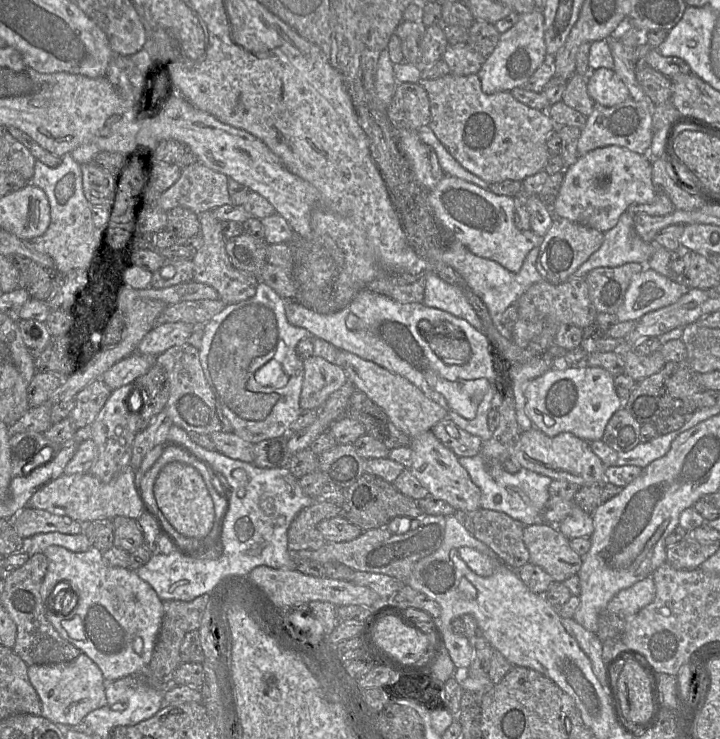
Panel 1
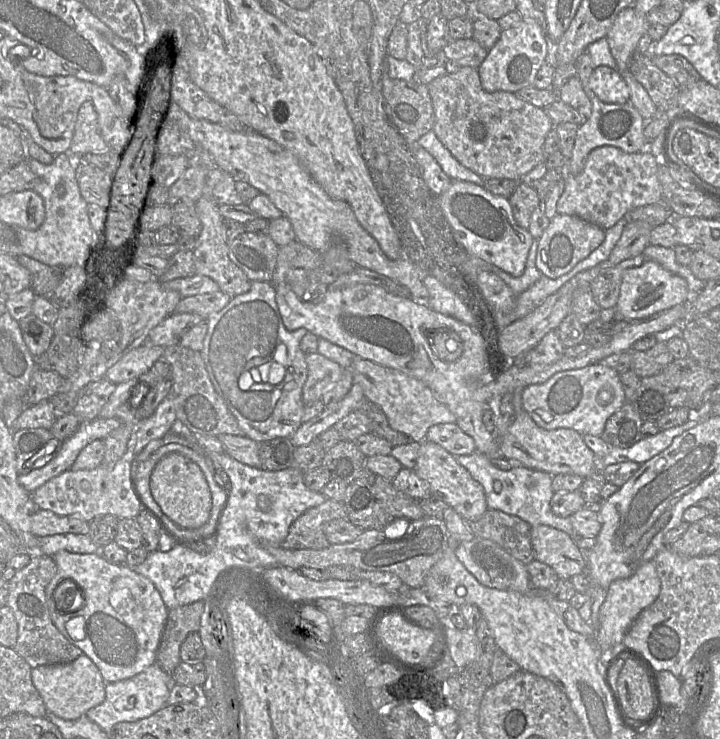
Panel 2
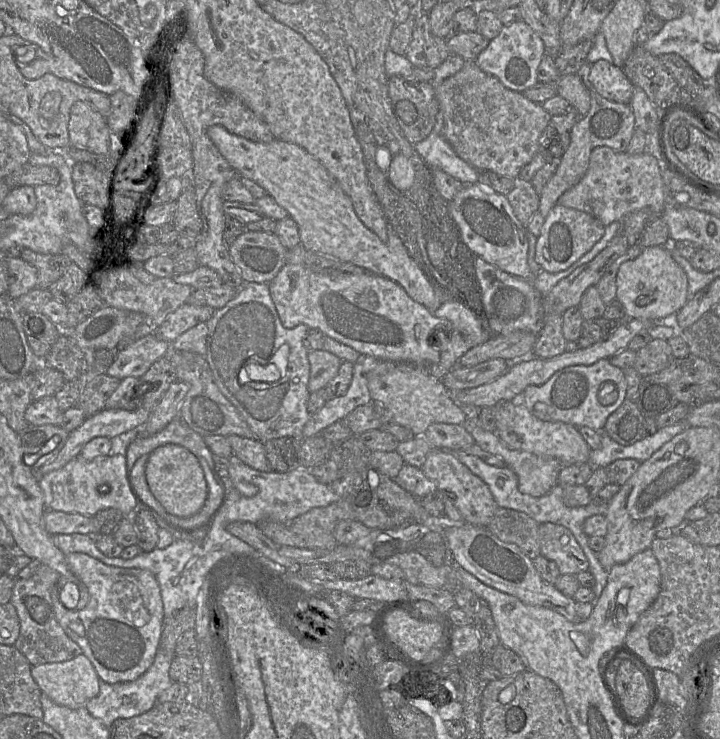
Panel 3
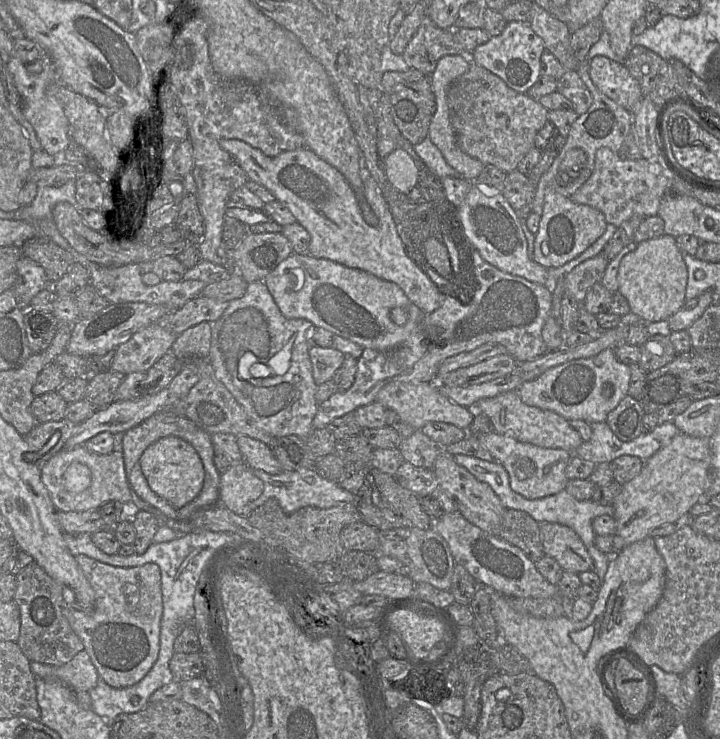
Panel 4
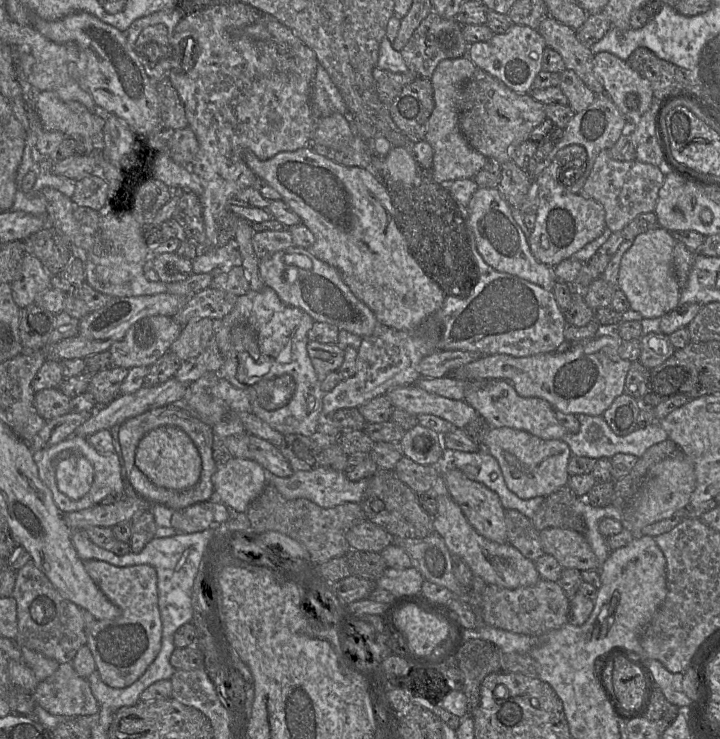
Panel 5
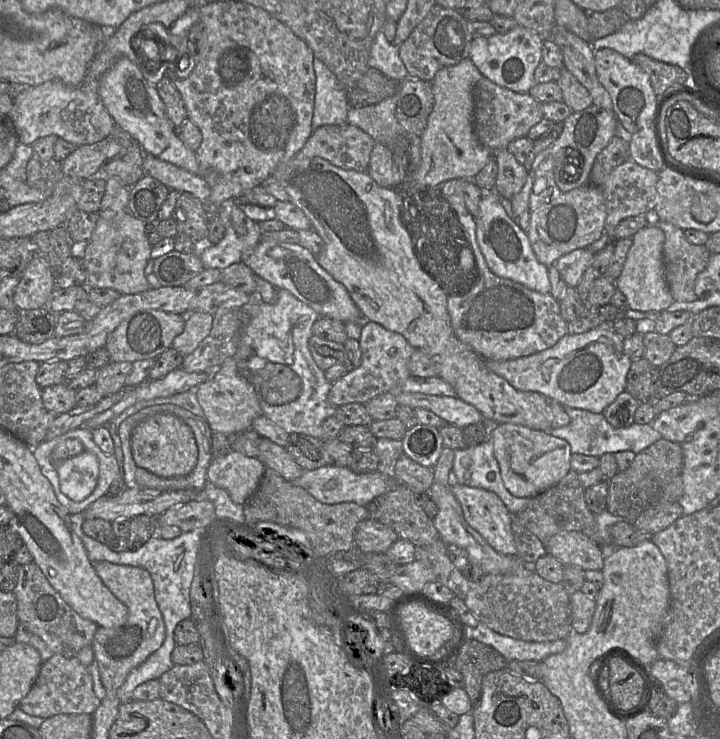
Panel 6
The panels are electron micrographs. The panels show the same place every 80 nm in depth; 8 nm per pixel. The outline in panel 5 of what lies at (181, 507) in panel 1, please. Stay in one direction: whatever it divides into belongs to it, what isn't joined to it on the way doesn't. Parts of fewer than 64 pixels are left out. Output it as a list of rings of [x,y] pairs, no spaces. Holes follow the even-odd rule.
[[[163,426],[148,432],[139,442],[135,465],[156,486],[185,490],[193,487],[200,478],[202,461],[191,438],[174,426]]]

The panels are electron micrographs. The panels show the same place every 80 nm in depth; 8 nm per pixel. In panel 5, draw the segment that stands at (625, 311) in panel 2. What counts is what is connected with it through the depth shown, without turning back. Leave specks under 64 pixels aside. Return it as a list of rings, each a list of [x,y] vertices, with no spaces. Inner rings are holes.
[[[659,226],[636,236],[632,246],[622,256],[617,288],[626,295],[630,309],[640,313],[643,318],[661,318],[679,306],[681,288],[673,267],[673,248],[675,243],[675,235]]]

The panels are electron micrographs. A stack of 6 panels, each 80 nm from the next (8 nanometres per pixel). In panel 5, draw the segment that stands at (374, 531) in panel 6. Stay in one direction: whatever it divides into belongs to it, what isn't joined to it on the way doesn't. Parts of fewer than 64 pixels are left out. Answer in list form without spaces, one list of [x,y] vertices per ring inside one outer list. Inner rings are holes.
[[[367,519],[350,528],[346,539],[351,549],[379,553],[393,542],[385,529]]]

